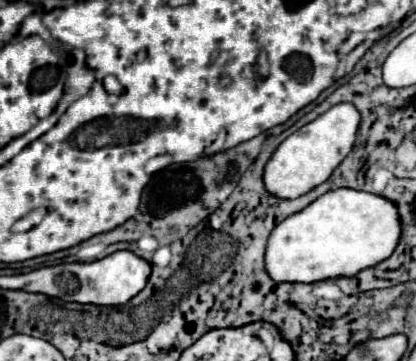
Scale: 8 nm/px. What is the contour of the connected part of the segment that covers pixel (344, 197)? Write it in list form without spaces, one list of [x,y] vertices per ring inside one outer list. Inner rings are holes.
[[[333,189],[271,231],[265,249],[265,271],[277,283],[353,277],[387,259],[395,251],[399,237],[399,213],[391,201],[357,189]]]

